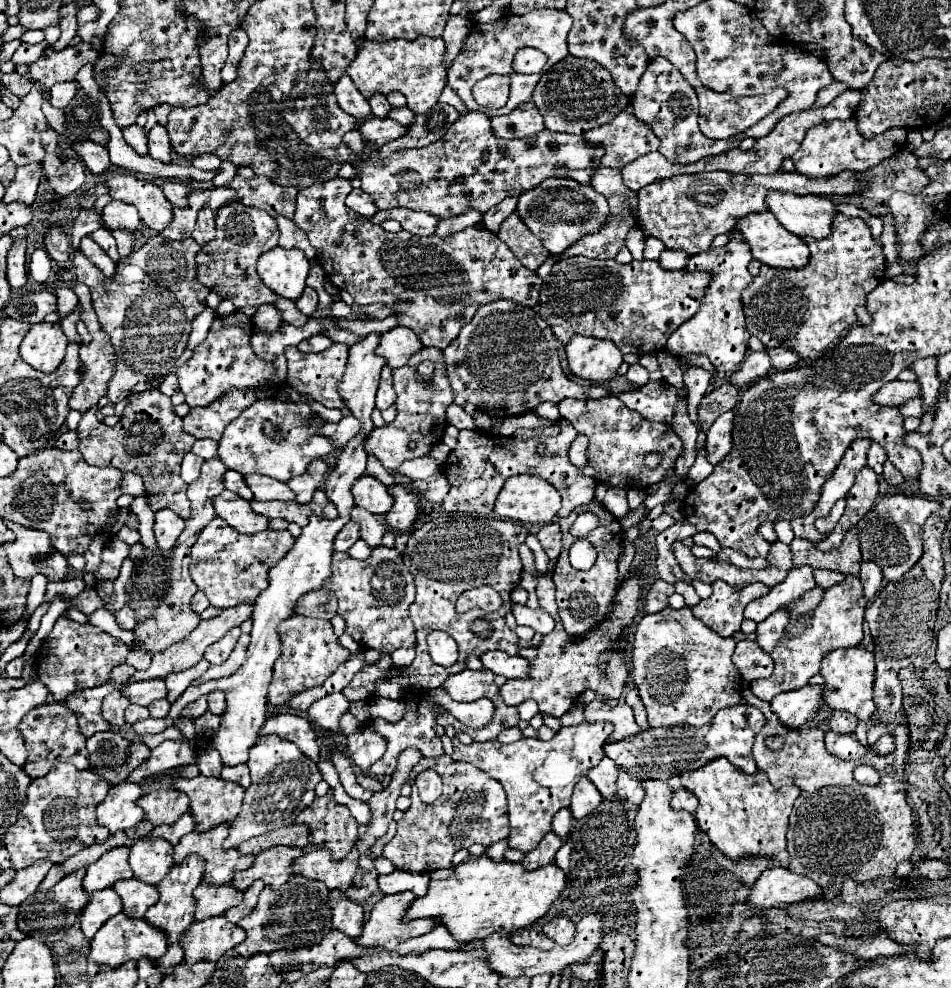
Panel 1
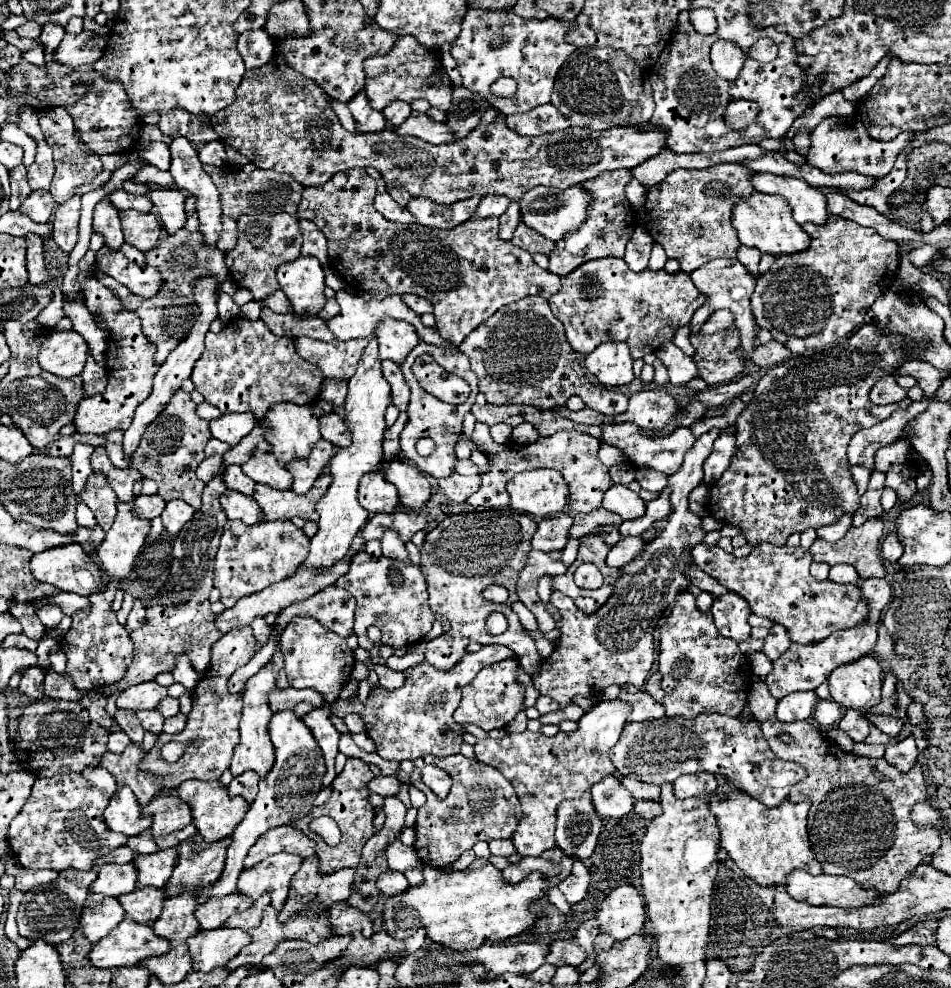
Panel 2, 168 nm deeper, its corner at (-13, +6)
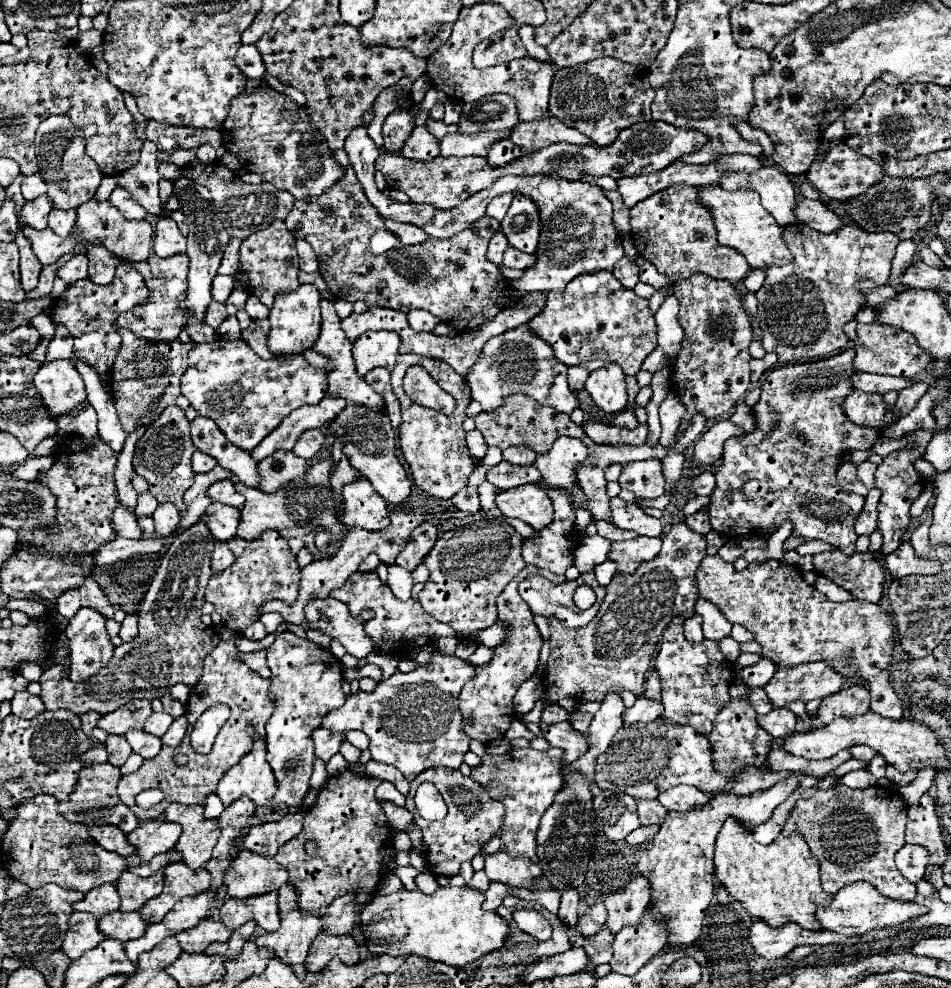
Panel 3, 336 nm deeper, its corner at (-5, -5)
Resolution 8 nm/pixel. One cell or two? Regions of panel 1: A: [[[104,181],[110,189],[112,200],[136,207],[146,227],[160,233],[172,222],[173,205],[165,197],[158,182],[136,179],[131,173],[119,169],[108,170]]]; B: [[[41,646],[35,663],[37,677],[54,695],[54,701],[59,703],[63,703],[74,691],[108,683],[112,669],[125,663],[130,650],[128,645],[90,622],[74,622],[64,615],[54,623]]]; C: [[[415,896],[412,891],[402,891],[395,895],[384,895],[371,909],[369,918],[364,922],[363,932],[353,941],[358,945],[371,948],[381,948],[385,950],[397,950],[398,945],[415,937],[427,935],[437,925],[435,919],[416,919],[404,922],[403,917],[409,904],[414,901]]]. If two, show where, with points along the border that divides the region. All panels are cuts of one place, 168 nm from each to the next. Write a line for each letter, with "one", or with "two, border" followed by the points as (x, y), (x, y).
A: one
B: one
C: one

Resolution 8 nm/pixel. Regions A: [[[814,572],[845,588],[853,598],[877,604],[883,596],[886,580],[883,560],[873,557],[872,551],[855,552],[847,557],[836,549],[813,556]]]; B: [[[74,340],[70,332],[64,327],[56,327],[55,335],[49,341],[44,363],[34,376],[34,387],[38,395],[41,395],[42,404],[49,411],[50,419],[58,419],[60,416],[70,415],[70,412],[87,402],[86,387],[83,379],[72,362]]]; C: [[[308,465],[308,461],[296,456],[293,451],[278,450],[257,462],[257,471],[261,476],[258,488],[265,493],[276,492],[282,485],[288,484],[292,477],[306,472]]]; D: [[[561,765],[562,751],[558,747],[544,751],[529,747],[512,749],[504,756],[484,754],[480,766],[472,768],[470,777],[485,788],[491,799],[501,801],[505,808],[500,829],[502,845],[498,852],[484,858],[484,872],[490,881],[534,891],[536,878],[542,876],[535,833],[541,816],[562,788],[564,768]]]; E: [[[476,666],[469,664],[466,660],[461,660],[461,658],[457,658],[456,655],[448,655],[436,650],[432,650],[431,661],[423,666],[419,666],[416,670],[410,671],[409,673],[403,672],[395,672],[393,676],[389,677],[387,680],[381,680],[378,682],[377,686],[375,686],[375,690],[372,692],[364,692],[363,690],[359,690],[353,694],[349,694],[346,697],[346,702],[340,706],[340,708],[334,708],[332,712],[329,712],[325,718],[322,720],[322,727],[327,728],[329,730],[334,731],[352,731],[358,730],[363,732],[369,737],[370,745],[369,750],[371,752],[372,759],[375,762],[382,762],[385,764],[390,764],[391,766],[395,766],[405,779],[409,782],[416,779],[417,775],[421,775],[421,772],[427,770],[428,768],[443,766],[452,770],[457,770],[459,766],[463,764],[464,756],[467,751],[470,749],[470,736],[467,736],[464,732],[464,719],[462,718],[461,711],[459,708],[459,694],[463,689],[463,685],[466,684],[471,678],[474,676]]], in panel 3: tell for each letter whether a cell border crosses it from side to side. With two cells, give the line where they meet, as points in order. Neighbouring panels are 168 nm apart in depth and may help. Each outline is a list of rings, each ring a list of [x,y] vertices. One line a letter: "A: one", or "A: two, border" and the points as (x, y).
A: one
B: two, border (71, 359), (54, 359), (44, 363)
C: one
D: two, border (502, 845), (510, 855), (523, 854), (532, 860), (536, 860)
E: one

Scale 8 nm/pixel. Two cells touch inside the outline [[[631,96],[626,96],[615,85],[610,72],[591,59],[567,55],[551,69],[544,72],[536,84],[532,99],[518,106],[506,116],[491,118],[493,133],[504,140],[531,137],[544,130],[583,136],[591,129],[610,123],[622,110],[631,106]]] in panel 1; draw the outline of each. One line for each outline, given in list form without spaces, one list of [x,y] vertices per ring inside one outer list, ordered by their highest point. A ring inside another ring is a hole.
[[[569,54],[544,72],[531,101],[540,111],[546,129],[583,136],[591,129],[610,123],[622,110],[631,106],[632,98],[615,85],[614,78],[605,67],[591,59]]]
[[[531,100],[506,116],[492,117],[491,127],[504,140],[531,137],[545,129],[543,117]]]

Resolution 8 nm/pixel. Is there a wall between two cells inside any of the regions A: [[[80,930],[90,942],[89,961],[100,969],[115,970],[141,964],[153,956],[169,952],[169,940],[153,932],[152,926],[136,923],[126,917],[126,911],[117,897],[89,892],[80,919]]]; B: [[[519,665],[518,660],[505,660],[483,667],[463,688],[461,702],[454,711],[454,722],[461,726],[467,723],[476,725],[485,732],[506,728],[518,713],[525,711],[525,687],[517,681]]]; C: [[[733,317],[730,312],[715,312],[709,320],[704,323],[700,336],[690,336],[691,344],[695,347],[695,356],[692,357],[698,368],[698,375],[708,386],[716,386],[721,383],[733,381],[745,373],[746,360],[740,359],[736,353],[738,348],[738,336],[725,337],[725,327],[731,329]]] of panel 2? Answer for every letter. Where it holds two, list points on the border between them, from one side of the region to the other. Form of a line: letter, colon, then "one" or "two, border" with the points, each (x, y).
A: two, border (125, 916), (106, 936), (103, 936), (91, 945)
B: one
C: one

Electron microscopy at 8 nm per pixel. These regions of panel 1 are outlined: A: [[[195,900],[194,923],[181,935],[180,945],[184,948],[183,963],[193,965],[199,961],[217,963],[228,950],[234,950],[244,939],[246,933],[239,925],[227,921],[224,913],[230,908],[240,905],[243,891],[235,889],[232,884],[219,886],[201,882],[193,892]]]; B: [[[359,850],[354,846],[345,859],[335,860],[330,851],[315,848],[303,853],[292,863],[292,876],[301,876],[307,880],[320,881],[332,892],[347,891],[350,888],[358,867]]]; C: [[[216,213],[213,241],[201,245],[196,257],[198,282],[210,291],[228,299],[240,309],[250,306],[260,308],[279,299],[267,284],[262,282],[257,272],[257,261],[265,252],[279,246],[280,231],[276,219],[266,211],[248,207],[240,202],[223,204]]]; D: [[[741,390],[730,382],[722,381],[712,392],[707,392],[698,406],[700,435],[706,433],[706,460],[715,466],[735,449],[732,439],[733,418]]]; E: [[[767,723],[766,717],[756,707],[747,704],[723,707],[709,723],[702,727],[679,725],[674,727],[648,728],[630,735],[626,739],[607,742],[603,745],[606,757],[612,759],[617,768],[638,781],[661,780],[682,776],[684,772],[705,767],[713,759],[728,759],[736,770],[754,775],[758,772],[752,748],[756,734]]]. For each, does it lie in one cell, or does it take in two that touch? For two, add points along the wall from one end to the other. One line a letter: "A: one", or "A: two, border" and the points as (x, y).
A: two, border (223, 915), (220, 914), (195, 921)
B: one
C: one
D: two, border (732, 410), (730, 409), (720, 414), (706, 432)
E: one

